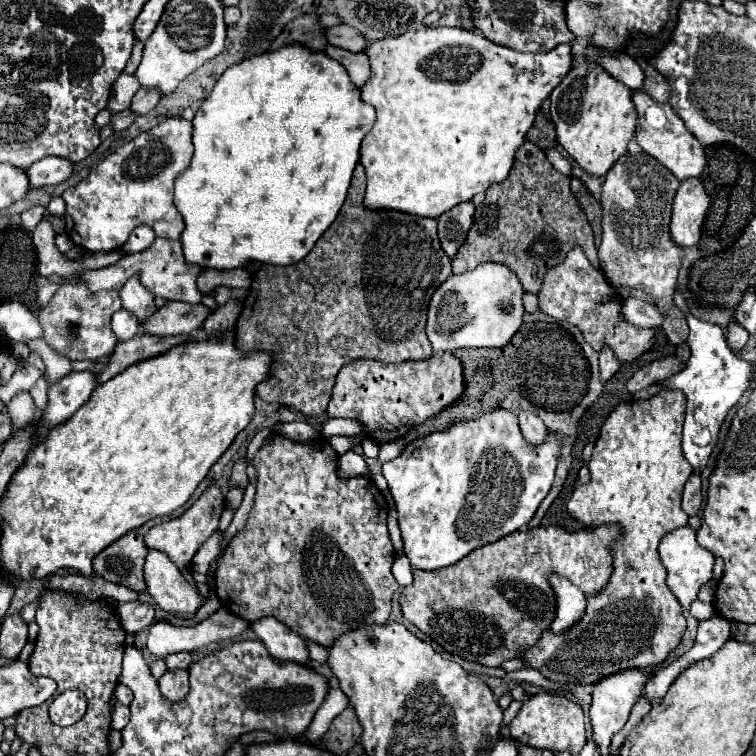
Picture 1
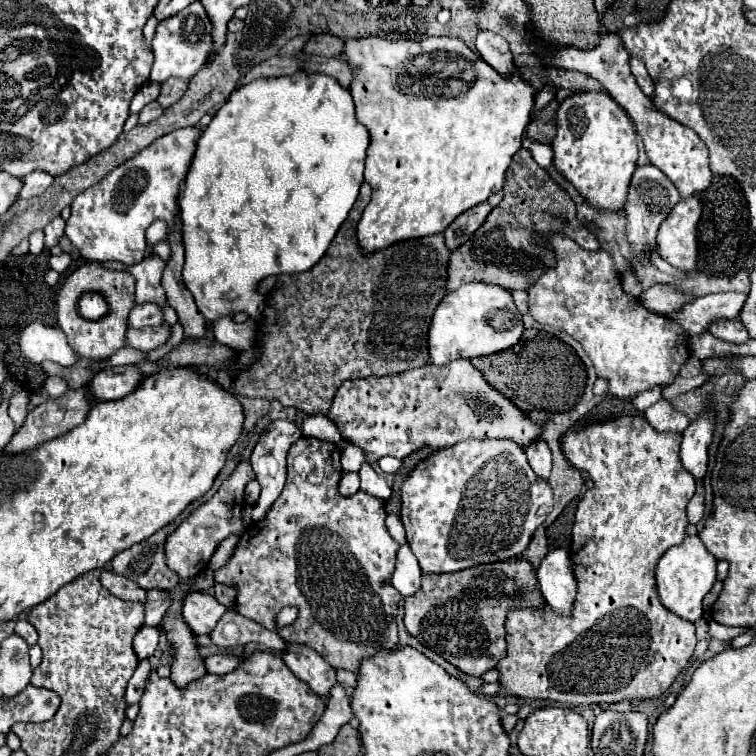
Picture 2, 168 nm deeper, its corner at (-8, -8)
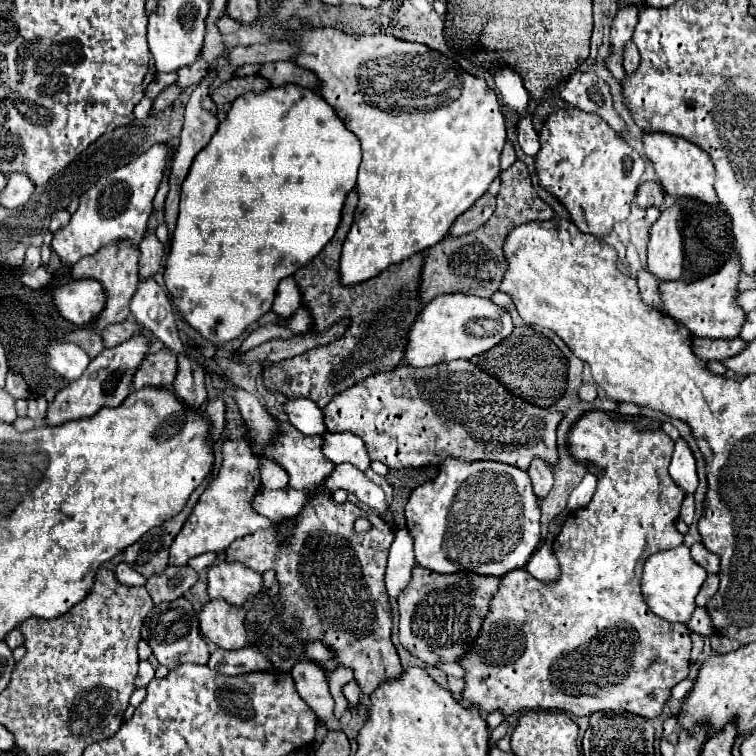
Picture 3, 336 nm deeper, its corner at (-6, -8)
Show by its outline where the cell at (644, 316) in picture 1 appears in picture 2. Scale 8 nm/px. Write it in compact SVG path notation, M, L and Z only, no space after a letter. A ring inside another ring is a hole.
M724 292L724 294L708 294L692 300L680 312L668 314L672 320L678 320L682 328L690 336L698 336L706 332L710 322L722 318L738 318L740 310L746 302L748 294L744 292Z

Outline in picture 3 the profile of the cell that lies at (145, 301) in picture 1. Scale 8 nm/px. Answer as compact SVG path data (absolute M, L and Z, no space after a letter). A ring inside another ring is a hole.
M146 234L142 244L138 246L138 250L140 250L140 262L138 262L140 264L140 280L154 278L154 274L162 266L164 246L158 242L158 238L154 234Z

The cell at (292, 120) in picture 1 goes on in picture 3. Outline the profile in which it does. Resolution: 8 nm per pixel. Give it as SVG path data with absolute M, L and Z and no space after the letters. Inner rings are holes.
M284 84L284 88L266 88L264 92L248 92L248 96L240 96L240 100L234 100L224 122L216 130L216 136L194 158L194 164L192 164L186 180L182 182L180 216L176 222L172 248L166 258L164 282L174 298L178 312L184 316L184 320L210 342L228 342L232 338L238 338L250 324L254 324L260 316L264 316L272 308L272 300L274 300L278 282L286 276L292 276L298 268L306 266L332 240L332 236L340 224L344 198L356 186L360 158L362 158L362 152L360 152L358 136L344 128L344 122L336 116L334 108L318 92L300 88L296 84Z

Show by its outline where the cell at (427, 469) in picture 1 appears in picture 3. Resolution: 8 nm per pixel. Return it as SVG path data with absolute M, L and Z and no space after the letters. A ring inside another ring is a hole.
M448 456L436 478L412 490L406 504L406 528L414 538L416 562L438 574L476 572L486 576L504 576L522 568L540 544L540 502L532 492L528 472L492 460L462 462Z

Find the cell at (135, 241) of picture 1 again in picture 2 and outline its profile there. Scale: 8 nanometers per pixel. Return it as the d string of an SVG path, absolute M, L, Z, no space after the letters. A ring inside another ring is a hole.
M154 220L154 222L152 222L152 226L150 226L150 228L148 228L148 232L146 232L146 240L148 240L148 244L150 244L150 246L154 246L154 244L156 244L156 240L158 240L160 236L166 236L166 232L168 232L166 222L164 222L164 220Z

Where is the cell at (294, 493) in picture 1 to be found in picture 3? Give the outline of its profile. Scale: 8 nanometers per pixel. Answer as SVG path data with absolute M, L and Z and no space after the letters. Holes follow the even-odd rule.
M282 422L280 424L280 436L272 448L268 448L266 456L272 456L290 476L288 488L294 490L304 490L310 494L308 502L304 504L302 512L292 518L292 534L286 536L286 522L278 524L276 528L260 530L254 532L252 536L244 536L236 540L228 550L226 550L226 562L242 562L254 572L276 572L276 580L280 584L280 594L278 602L272 602L272 612L274 616L280 618L288 630L294 632L298 640L304 642L324 642L332 650L332 658L338 666L346 666L354 672L354 680L358 682L360 690L368 696L380 682L388 678L396 678L402 672L396 648L390 640L392 632L392 614L390 614L390 598L386 594L384 586L384 570L386 570L386 558L390 544L394 540L394 528L384 522L382 516L374 512L366 512L358 508L352 502L338 504L334 502L332 494L324 488L326 478L332 474L334 464L322 456L322 436L304 436L292 428L292 424ZM356 518L368 518L372 522L372 530L364 534L354 534L354 522Z

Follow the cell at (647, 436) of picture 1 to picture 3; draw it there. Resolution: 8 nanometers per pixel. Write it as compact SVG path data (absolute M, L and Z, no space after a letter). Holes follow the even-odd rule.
M586 412L570 430L568 434L568 450L572 452L574 460L580 460L588 464L592 470L598 472L598 488L590 500L590 504L582 510L576 510L568 516L564 522L556 542L554 552L558 556L558 562L562 566L562 576L554 584L540 584L536 578L532 578L526 570L508 572L508 576L502 578L500 588L496 596L492 598L492 608L484 620L482 632L476 638L470 656L462 662L462 668L466 670L466 688L462 692L462 698L470 700L484 712L492 712L500 708L504 716L514 714L518 710L560 710L574 716L590 716L598 710L626 710L644 718L656 718L662 712L662 706L670 698L670 690L688 676L688 664L690 664L690 650L692 640L686 624L672 624L666 620L660 620L660 616L654 616L652 610L646 608L642 592L640 592L640 578L642 578L642 566L648 556L676 548L684 542L684 536L676 530L676 518L680 514L680 504L686 496L686 492L680 492L680 486L674 484L674 480L668 476L668 464L674 452L672 438L662 430L638 430L632 422L616 422L606 412Z

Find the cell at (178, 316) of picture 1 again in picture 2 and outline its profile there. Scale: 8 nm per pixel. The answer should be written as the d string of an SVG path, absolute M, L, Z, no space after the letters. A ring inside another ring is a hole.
M166 324L158 326L158 328L140 328L140 330L128 328L126 330L126 346L148 352L148 350L154 350L154 348L166 344L168 336L170 336L170 328Z

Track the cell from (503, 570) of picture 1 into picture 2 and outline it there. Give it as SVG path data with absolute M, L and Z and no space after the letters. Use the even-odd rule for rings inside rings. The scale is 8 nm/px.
M516 558L498 564L482 564L452 574L422 574L420 590L404 600L404 624L408 634L414 636L422 646L434 650L438 656L454 664L464 674L480 676L496 668L496 660L500 660L506 652L504 620L508 608L526 604L544 604L544 598L538 590L538 580L534 576L532 564L522 558Z

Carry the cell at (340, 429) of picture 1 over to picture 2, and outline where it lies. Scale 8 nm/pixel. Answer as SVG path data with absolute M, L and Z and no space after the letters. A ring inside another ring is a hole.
M308 414L304 416L300 430L304 436L314 436L318 440L326 440L332 444L340 444L342 436L338 436L338 428L334 428L332 420L326 418L326 414Z

